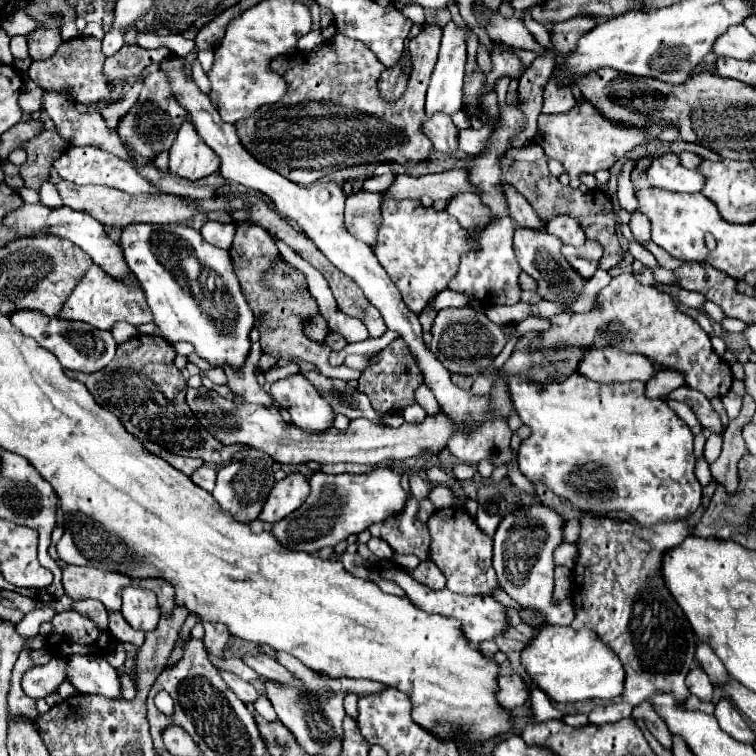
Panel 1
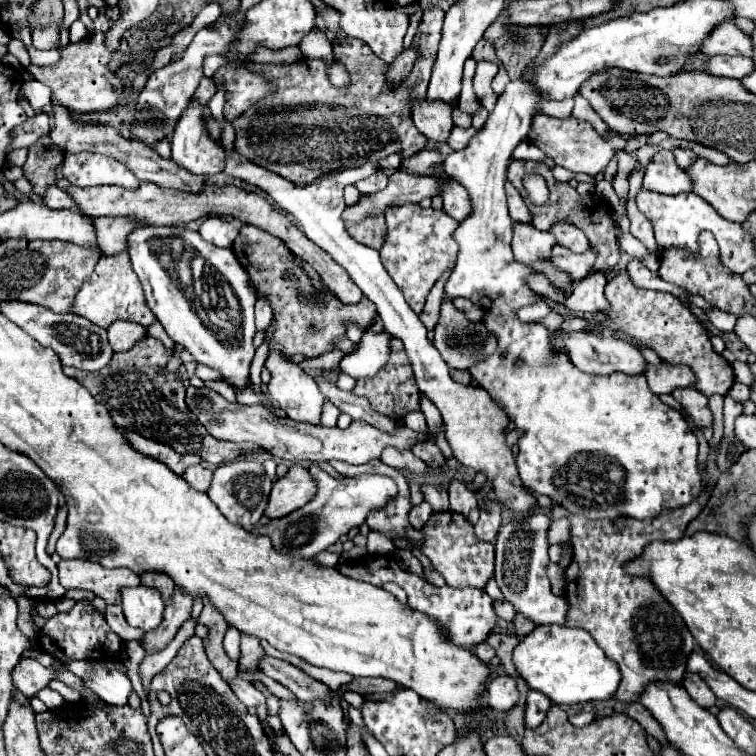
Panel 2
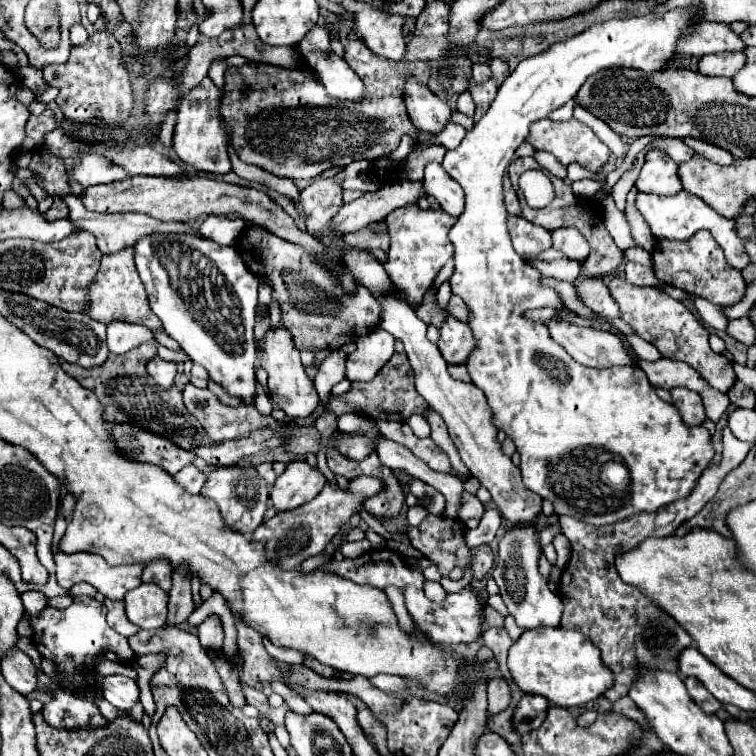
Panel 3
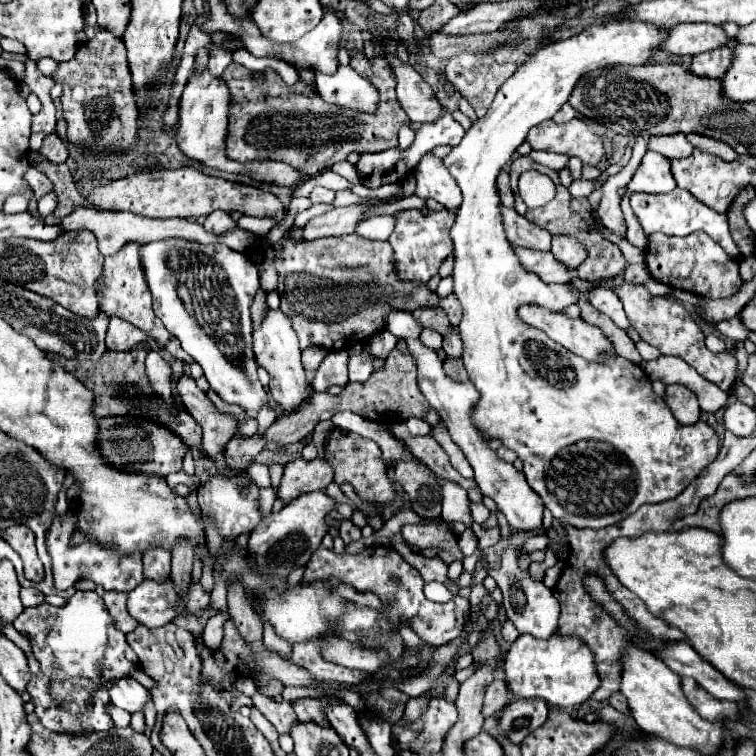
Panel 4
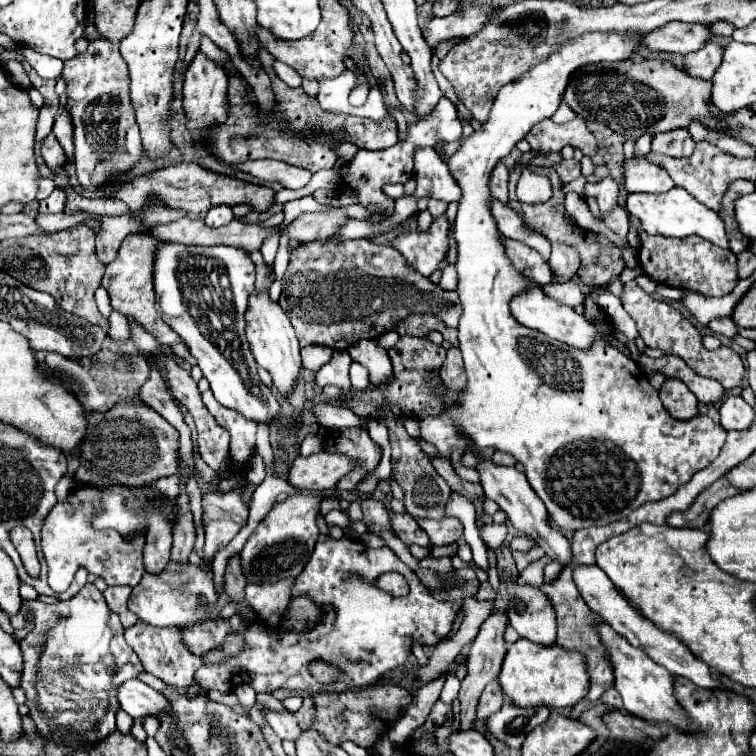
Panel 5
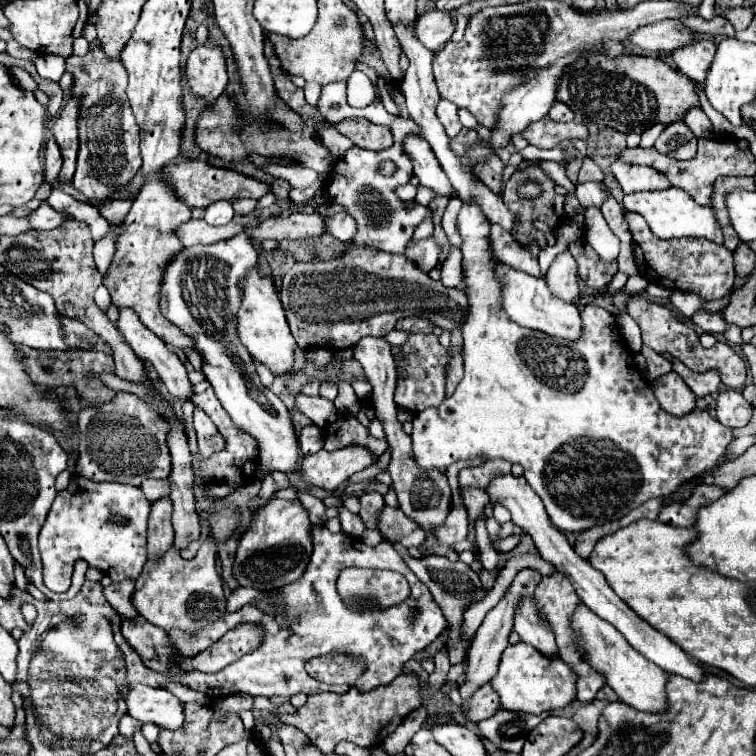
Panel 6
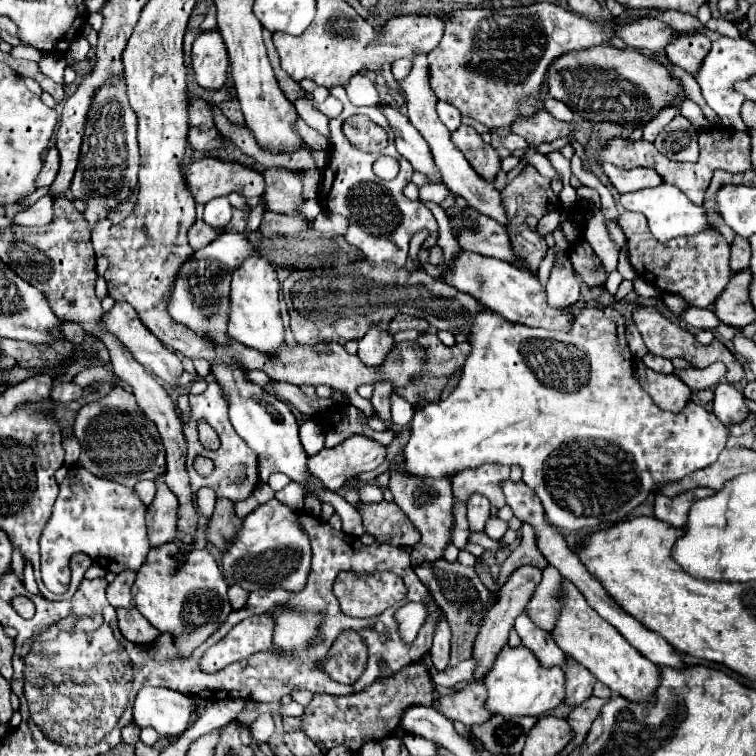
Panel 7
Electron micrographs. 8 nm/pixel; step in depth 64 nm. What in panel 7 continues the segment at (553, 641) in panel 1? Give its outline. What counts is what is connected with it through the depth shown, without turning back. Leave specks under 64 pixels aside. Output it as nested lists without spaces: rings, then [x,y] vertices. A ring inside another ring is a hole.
[[[502,648],[494,668],[482,680],[488,688],[486,706],[494,714],[502,716],[542,716],[564,702],[564,670],[562,668],[544,668],[528,648]]]

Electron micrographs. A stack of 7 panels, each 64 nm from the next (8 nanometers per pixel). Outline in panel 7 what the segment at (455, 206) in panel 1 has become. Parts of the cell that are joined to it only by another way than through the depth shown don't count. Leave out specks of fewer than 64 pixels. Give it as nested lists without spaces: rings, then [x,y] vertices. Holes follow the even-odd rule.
[[[382,106],[386,118],[390,120],[392,130],[396,132],[396,148],[398,152],[408,158],[408,162],[414,166],[416,172],[424,174],[430,184],[440,184],[440,172],[432,160],[430,148],[426,140],[420,136],[420,132],[410,124],[406,116],[402,116],[396,108],[392,106]]]

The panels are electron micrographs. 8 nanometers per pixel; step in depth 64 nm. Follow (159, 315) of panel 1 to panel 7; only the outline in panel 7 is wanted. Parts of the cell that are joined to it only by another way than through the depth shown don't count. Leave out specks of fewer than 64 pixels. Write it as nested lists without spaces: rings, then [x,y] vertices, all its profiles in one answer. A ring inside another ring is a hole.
[[[260,198],[258,206],[252,208],[250,218],[248,218],[248,226],[242,234],[234,234],[234,232],[220,234],[212,244],[208,244],[200,250],[194,250],[194,254],[176,272],[174,288],[172,288],[172,294],[168,300],[170,318],[176,320],[178,324],[188,326],[200,338],[206,338],[218,346],[222,346],[222,344],[228,346],[228,342],[230,342],[230,336],[228,336],[230,276],[236,268],[240,268],[240,264],[244,264],[244,260],[252,258],[256,254],[250,240],[248,240],[248,234],[258,230],[264,210],[266,210],[264,200]],[[232,360],[232,362],[210,362],[210,374],[214,376],[214,382],[218,382],[222,386],[222,394],[226,398],[228,414],[230,414],[230,422],[232,422],[234,430],[258,454],[260,482],[266,482],[268,476],[274,474],[274,472],[282,472],[282,474],[290,476],[294,482],[298,482],[298,484],[312,486],[314,494],[320,498],[320,502],[328,502],[328,504],[334,506],[335,512],[338,512],[341,518],[342,530],[350,535],[362,536],[364,534],[364,526],[362,526],[362,520],[360,520],[360,512],[356,512],[356,508],[352,508],[336,492],[326,490],[320,484],[320,480],[310,476],[308,466],[306,466],[308,456],[306,456],[306,452],[304,452],[304,448],[300,444],[296,416],[292,414],[290,406],[286,402],[282,402],[280,398],[276,398],[272,392],[266,392],[262,386],[250,382],[248,370],[244,370],[238,360]]]

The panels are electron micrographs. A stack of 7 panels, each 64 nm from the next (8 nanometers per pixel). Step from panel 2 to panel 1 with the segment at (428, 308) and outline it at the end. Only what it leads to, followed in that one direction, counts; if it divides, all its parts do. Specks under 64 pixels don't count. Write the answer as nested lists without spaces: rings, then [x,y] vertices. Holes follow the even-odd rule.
[[[426,310],[426,312],[422,312],[418,318],[420,318],[422,330],[424,330],[424,340],[430,340],[430,328],[432,328],[432,322],[434,322],[434,318],[436,318],[436,312],[434,312],[434,310]]]

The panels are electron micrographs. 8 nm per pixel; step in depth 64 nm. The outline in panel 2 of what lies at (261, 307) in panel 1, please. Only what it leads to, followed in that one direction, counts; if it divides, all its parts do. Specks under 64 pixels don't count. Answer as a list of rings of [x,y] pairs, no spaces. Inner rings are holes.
[[[244,224],[240,228],[240,234],[232,244],[232,252],[248,272],[250,284],[254,286],[258,298],[264,296],[274,310],[274,332],[270,338],[270,350],[276,348],[278,352],[284,352],[288,356],[302,354],[304,358],[320,356],[332,350],[332,340],[336,336],[344,336],[344,320],[358,322],[366,330],[376,314],[374,304],[370,304],[366,298],[362,298],[362,302],[354,306],[344,306],[328,290],[320,296],[310,284],[310,278],[304,274],[304,270],[292,262],[292,252],[282,244],[282,240],[256,226]]]

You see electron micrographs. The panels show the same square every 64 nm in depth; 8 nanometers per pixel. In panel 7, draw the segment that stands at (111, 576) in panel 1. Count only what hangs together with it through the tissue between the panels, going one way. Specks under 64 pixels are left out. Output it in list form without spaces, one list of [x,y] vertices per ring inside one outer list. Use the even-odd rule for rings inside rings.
[[[74,466],[68,470],[66,480],[60,484],[60,494],[54,502],[52,516],[40,536],[40,564],[42,564],[42,580],[44,586],[54,594],[64,594],[70,584],[70,558],[78,552],[88,554],[94,564],[100,564],[112,574],[120,574],[124,570],[138,572],[146,554],[150,550],[148,536],[146,536],[146,504],[136,496],[134,488],[122,486],[118,482],[110,482],[98,476],[92,476],[88,470]]]

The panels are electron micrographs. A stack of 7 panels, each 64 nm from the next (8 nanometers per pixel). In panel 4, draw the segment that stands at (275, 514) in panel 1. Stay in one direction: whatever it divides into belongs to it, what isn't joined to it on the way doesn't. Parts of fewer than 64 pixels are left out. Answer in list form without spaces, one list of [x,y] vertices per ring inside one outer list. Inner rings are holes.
[[[296,458],[286,464],[284,476],[276,490],[276,498],[280,498],[284,504],[290,504],[302,494],[324,490],[332,482],[332,478],[332,466],[326,460],[308,462],[304,458]]]

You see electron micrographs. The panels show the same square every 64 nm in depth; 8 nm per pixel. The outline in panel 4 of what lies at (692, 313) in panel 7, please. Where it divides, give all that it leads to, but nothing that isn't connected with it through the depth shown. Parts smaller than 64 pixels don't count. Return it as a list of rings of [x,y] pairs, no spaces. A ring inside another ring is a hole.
[[[732,318],[732,320],[722,320],[716,324],[716,330],[732,340],[740,340],[744,342],[748,338],[748,328],[744,328],[740,318]]]

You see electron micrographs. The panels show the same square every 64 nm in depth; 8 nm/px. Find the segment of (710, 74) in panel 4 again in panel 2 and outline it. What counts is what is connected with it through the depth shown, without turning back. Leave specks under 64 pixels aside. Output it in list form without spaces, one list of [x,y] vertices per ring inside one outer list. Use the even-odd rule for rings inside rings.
[[[712,56],[706,68],[712,76],[728,76],[728,78],[744,78],[752,72],[752,58],[746,56]]]

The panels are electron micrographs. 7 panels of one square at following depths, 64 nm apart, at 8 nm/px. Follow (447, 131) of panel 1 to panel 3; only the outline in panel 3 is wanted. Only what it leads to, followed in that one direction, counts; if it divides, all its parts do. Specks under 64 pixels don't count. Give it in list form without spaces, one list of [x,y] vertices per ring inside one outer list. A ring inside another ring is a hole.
[[[416,78],[406,80],[404,102],[412,124],[426,134],[440,132],[440,128],[444,128],[444,124],[448,124],[452,116],[450,106],[440,100],[428,86],[418,84]]]

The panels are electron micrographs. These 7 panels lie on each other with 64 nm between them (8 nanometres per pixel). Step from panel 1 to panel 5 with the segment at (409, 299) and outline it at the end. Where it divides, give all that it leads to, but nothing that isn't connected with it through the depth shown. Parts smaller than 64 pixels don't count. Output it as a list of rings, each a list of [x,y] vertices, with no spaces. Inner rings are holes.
[[[446,214],[432,218],[428,230],[418,228],[418,218],[412,216],[412,224],[404,222],[404,232],[392,240],[392,246],[404,256],[406,264],[422,276],[430,276],[438,270],[438,264],[444,260],[448,244],[450,220]]]

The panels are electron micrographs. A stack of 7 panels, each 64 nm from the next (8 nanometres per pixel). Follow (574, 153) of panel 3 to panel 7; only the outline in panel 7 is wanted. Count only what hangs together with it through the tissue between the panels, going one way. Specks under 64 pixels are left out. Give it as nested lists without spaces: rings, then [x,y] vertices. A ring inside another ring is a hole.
[[[542,110],[540,114],[522,120],[522,122],[514,122],[512,124],[512,132],[520,134],[532,148],[544,142],[554,142],[558,138],[566,138],[574,132],[574,126],[570,122],[560,122],[556,118],[552,118],[546,110]]]

